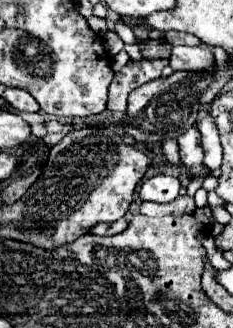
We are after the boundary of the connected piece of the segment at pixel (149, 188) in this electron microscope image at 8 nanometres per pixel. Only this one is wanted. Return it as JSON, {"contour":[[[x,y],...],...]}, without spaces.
{"contour":[[[152,176],[140,186],[140,198],[150,202],[172,202],[178,196],[180,180],[174,176]]]}

